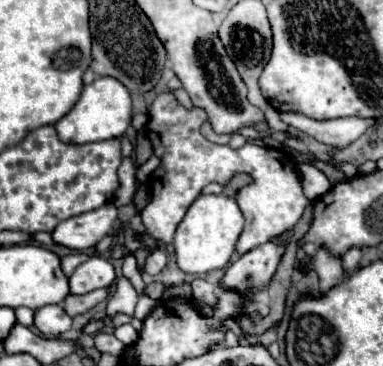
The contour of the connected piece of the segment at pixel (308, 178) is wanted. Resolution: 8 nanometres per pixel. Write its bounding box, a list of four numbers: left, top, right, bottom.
[297,163,331,199]

